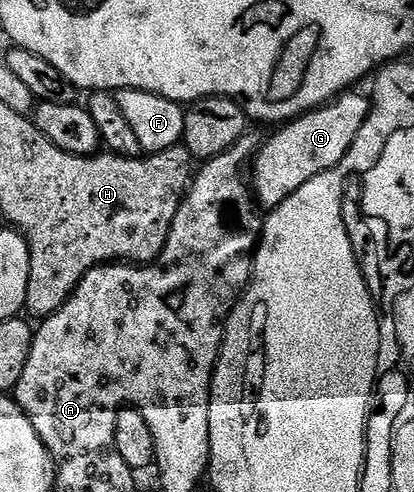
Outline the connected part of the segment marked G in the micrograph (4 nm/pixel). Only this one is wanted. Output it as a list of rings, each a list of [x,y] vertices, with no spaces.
[[[350,89],[308,114],[290,119],[288,123],[278,126],[274,130],[277,132],[266,143],[264,140],[258,146],[257,154],[251,160],[251,190],[262,208],[272,209],[283,205],[283,201],[287,201],[291,193],[303,189],[311,177],[319,177],[319,173],[335,169],[335,165],[347,157],[347,149],[351,149],[355,137],[359,137],[359,129],[365,124],[371,110],[370,100],[355,92]]]

